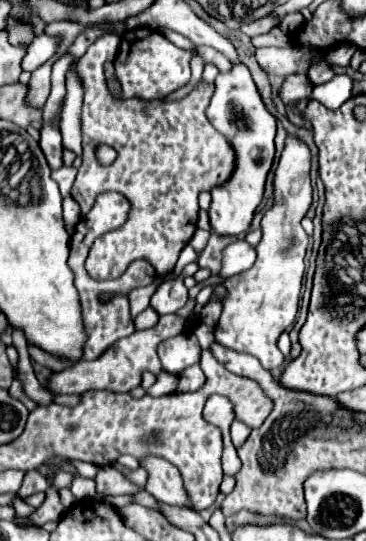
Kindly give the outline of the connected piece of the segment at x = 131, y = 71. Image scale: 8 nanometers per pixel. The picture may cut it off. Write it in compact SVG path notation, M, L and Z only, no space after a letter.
M138 27L130 29L122 35L118 55L114 59L114 69L116 77L122 85L124 97L128 95L142 95L142 99L162 99L164 95L180 89L190 81L190 61L194 55L200 55L205 63L214 63L220 73L228 73L232 69L232 63L214 51L212 47L197 46L194 51L180 49L172 45L160 31L148 29L148 27Z

